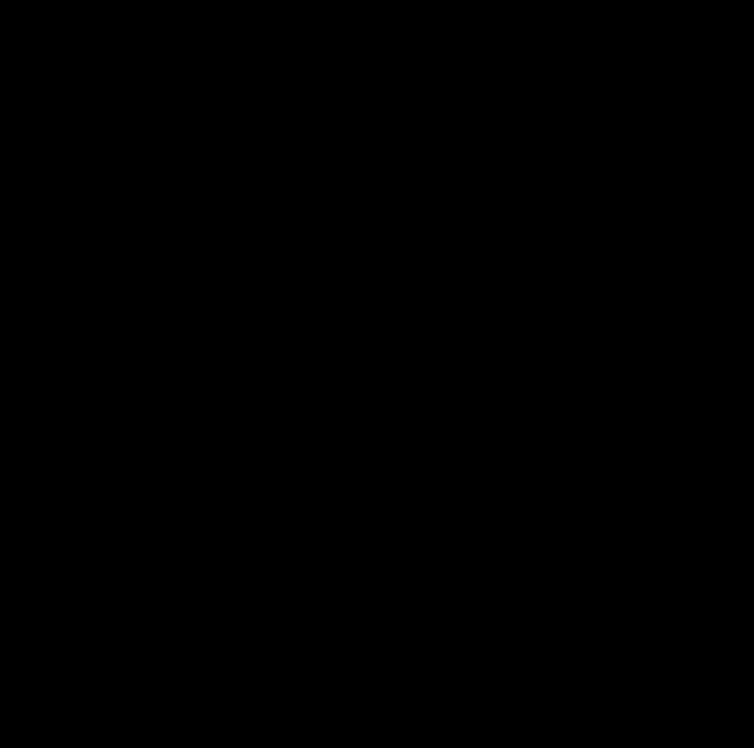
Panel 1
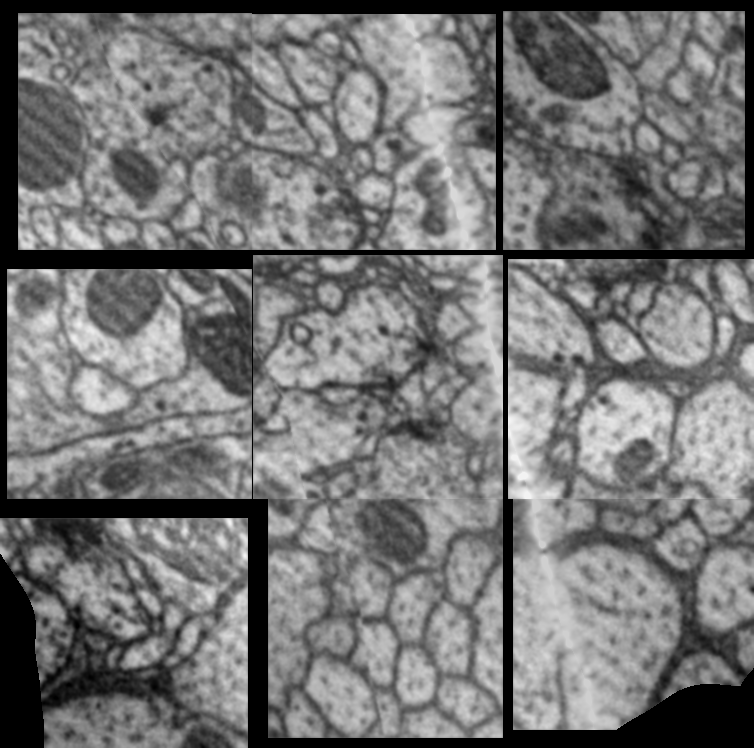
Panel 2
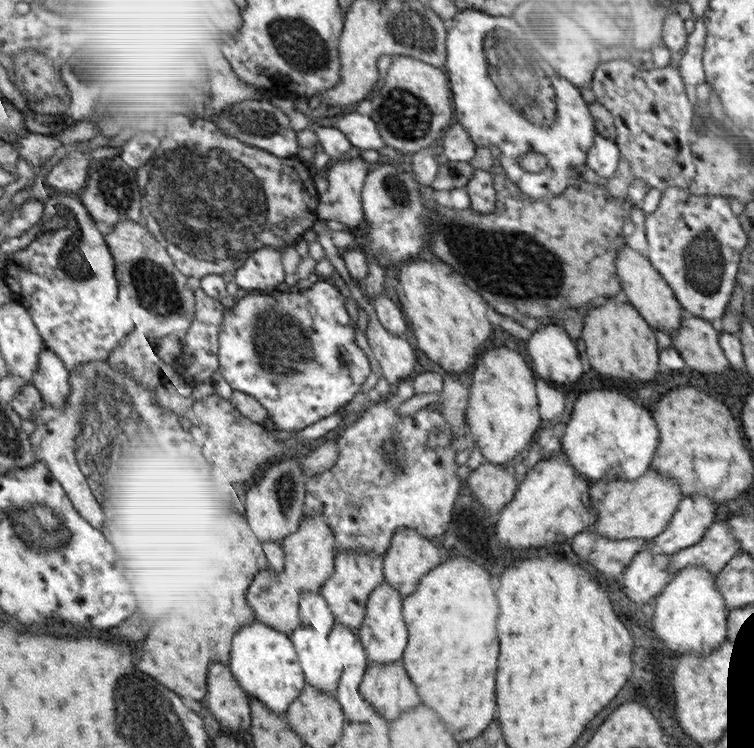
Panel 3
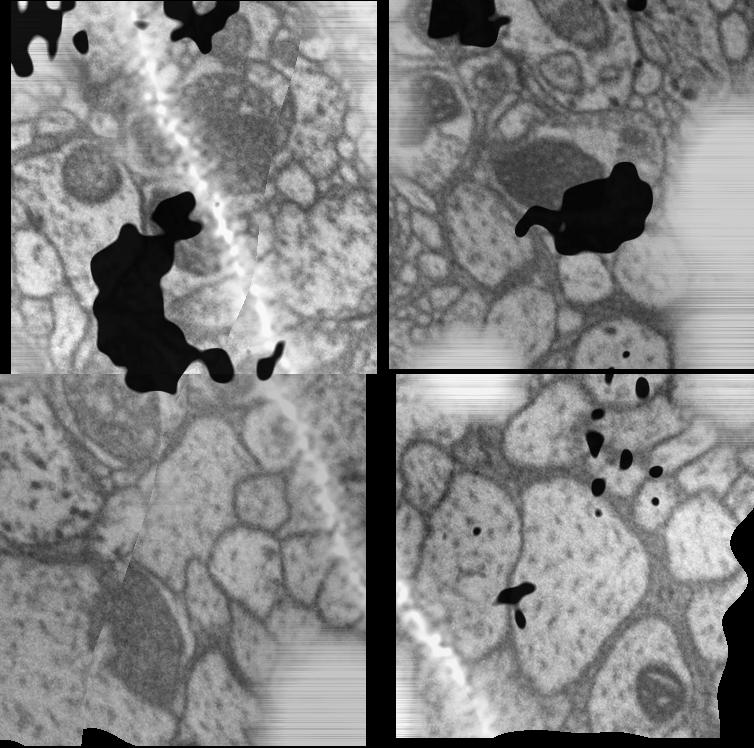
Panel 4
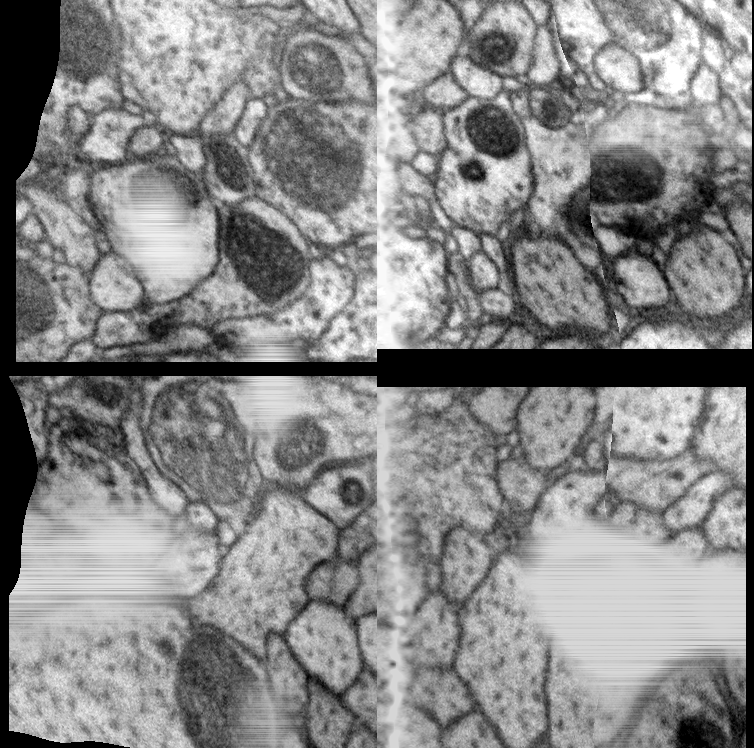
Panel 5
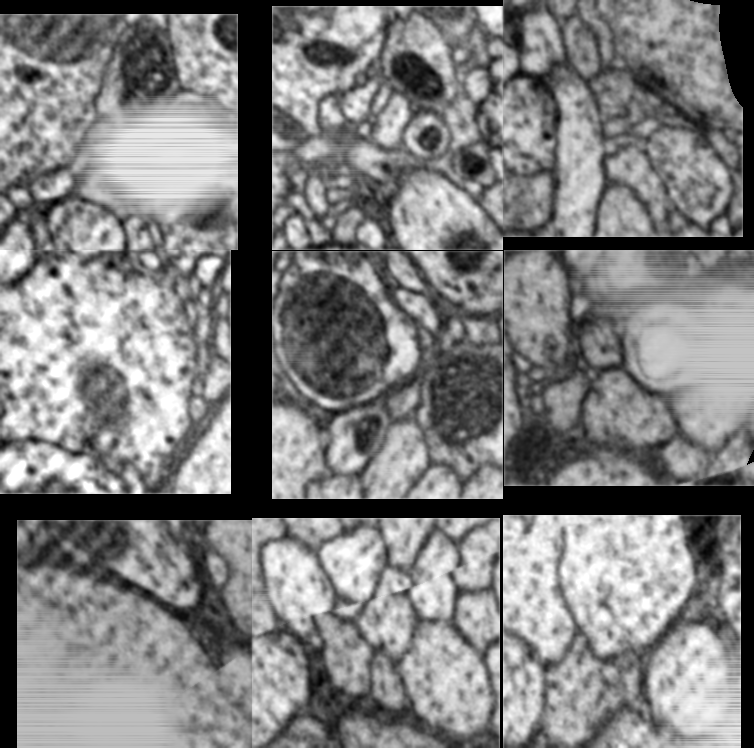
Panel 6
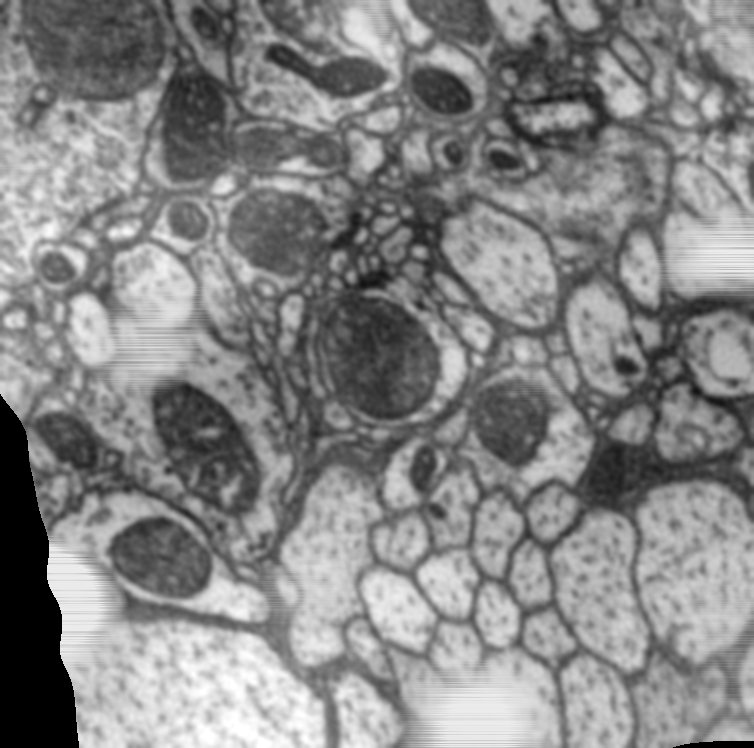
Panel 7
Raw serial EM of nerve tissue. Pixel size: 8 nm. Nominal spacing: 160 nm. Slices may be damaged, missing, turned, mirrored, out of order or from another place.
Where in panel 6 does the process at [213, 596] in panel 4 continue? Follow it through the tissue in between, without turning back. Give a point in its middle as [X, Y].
[260, 618]

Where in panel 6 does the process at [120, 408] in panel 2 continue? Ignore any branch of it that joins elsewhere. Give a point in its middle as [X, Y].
[5, 250]

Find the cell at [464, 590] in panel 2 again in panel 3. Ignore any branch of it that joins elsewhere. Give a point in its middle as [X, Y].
[409, 555]

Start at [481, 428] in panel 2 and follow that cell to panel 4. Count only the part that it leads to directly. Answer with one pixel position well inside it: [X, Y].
[461, 323]

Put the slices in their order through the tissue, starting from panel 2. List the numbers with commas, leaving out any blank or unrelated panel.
2, 5, 4, 3, 7, 6

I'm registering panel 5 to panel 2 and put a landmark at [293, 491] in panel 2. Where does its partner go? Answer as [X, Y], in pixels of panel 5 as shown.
[310, 443]

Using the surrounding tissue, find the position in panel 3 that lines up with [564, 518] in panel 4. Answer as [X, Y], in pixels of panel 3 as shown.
[540, 618]

